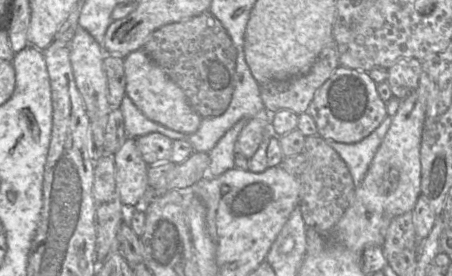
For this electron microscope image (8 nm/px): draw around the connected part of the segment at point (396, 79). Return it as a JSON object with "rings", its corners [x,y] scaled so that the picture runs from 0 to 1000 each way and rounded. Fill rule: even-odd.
{"rings":[[[889,210],[858,250],[854,297],[869,351],[892,362],[923,322],[931,232],[931,217],[923,210]]]}

